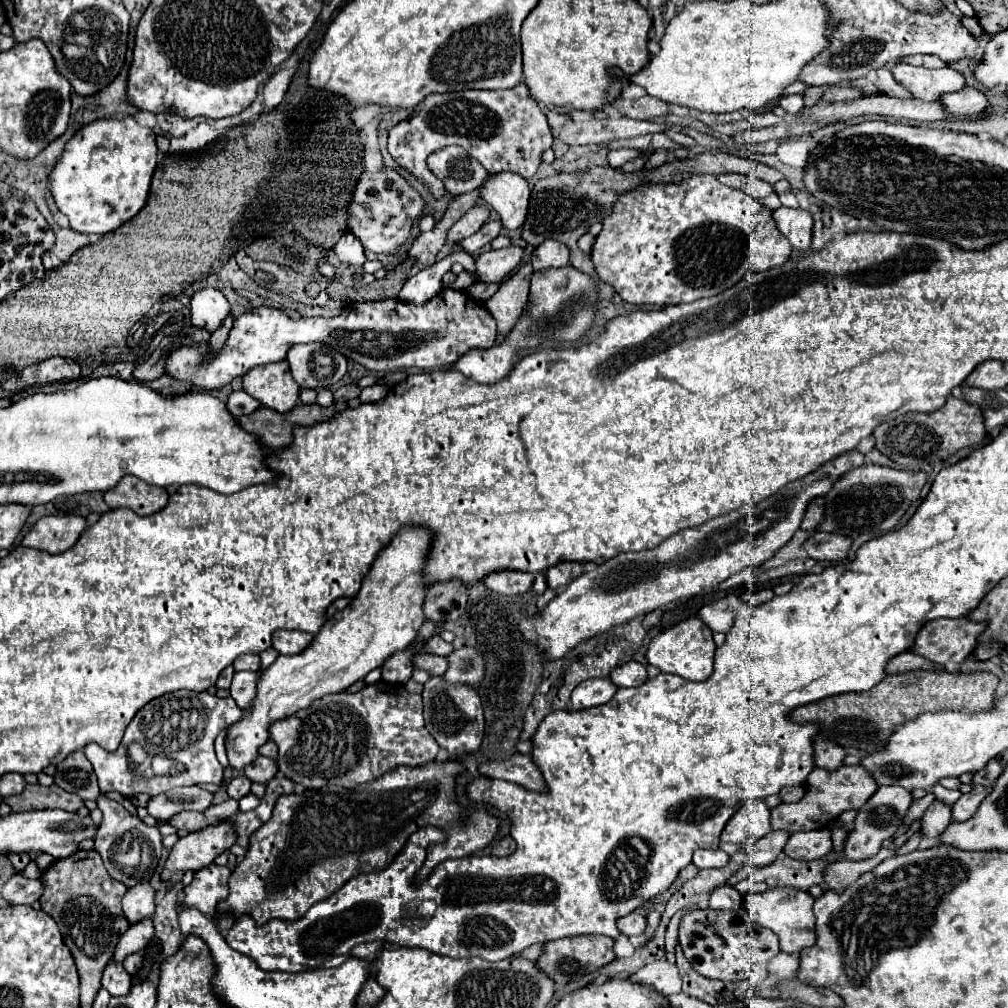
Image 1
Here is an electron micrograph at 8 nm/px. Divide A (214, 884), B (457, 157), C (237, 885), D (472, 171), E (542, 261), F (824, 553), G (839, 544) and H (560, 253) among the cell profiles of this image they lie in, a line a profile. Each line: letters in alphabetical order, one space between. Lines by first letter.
A
B D
C
E H
F G

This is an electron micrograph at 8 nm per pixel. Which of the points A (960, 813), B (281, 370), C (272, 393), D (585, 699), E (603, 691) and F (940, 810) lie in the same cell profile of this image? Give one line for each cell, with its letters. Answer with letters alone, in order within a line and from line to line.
A
B C
D E
F

